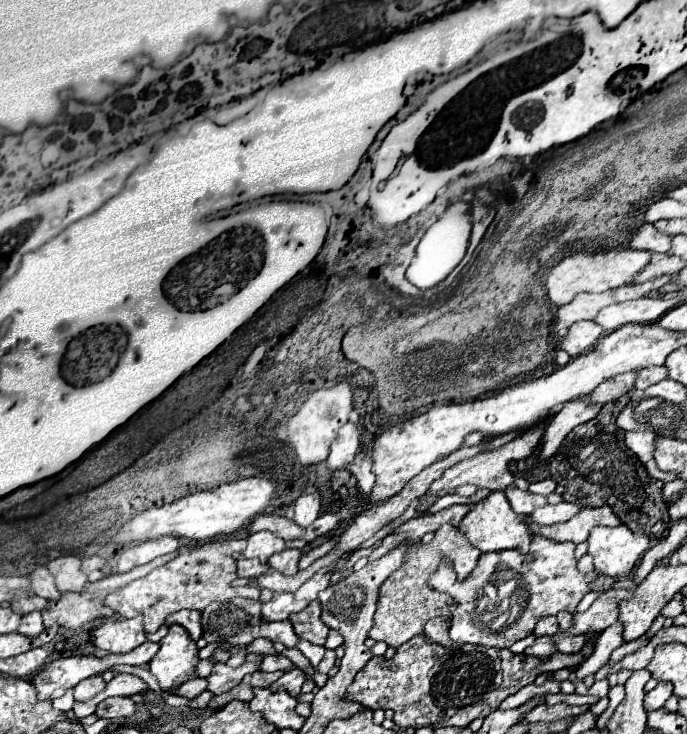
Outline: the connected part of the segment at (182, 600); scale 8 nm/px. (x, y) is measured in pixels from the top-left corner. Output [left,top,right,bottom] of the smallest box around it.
[104,538,260,632]

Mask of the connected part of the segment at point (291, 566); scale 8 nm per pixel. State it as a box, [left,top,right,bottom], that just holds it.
[268,548,302,576]

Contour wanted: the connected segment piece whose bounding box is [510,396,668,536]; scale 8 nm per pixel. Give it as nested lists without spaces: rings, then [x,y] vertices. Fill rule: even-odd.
[[[622,396],[614,402],[604,404],[604,408],[598,412],[596,418],[588,420],[586,424],[574,428],[566,440],[562,442],[562,446],[558,448],[558,452],[550,458],[550,460],[540,460],[538,454],[530,456],[528,460],[516,462],[510,466],[514,476],[526,478],[528,482],[540,482],[546,478],[552,478],[556,484],[564,486],[564,500],[566,502],[578,502],[582,506],[610,506],[614,510],[614,514],[632,530],[632,532],[642,532],[644,536],[662,536],[666,522],[668,522],[668,506],[662,502],[662,482],[654,480],[648,476],[644,464],[638,460],[638,456],[634,456],[634,452],[630,452],[624,444],[624,432],[616,426],[616,418],[622,412],[622,408],[628,404],[630,396]]]

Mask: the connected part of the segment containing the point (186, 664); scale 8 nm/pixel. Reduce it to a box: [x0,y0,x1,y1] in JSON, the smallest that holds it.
[150,624,198,690]

